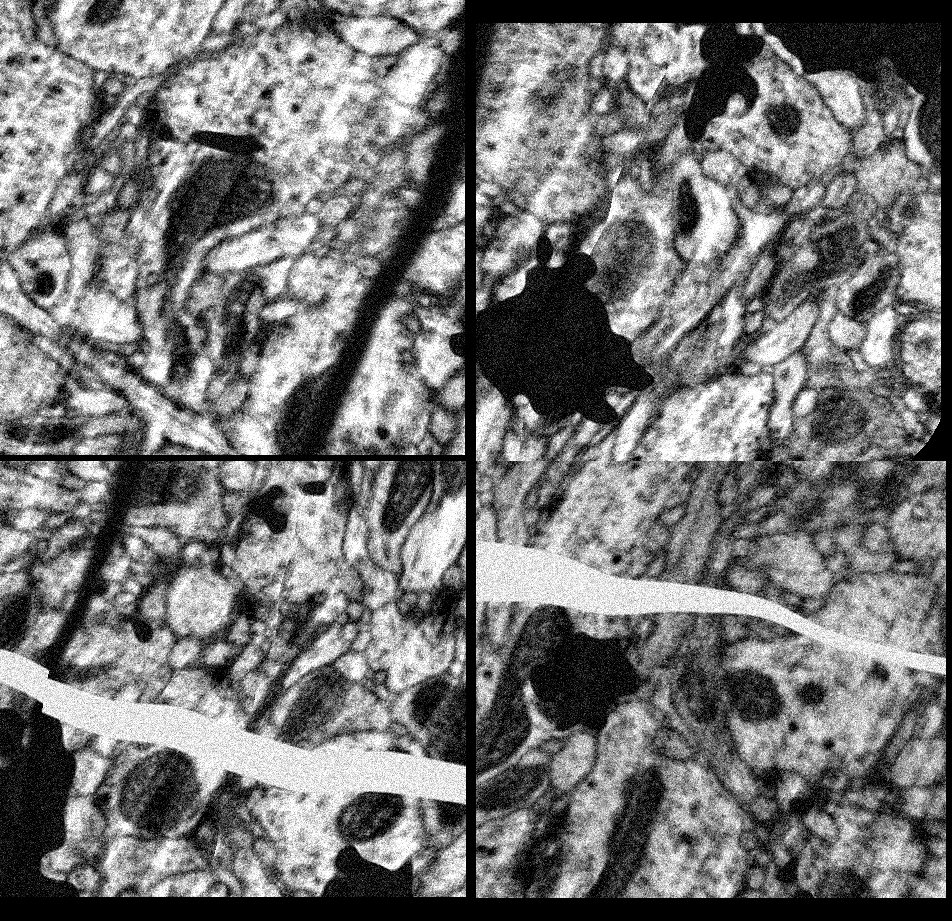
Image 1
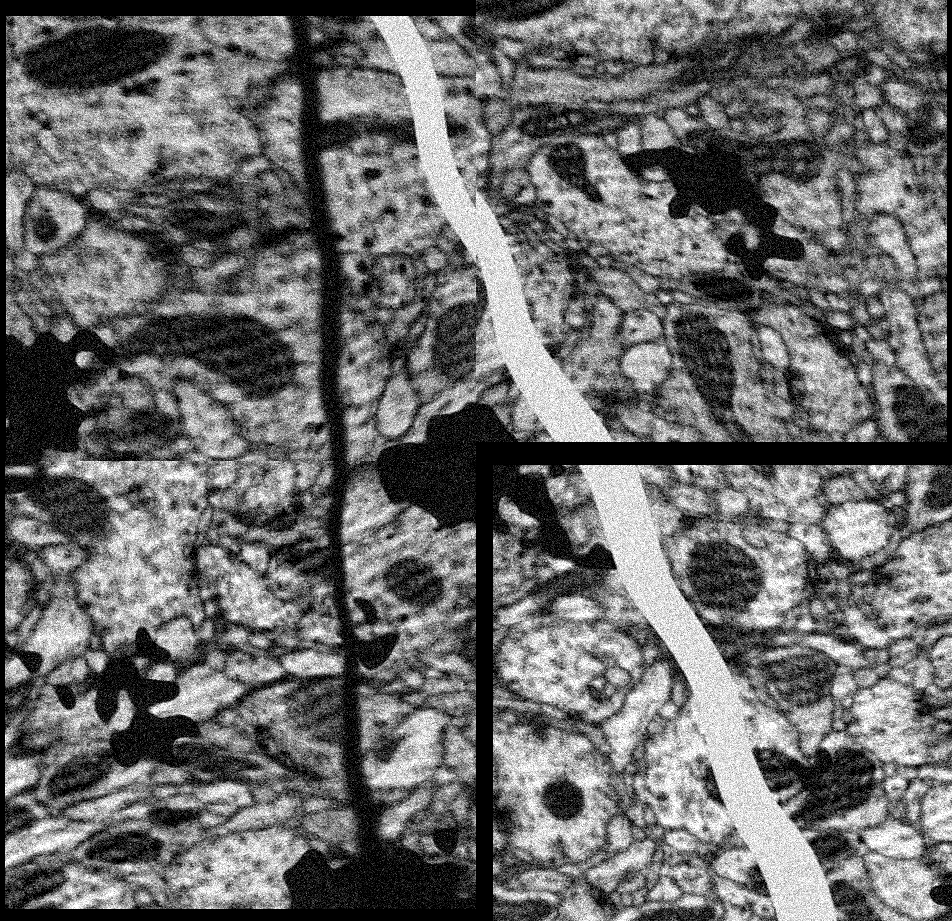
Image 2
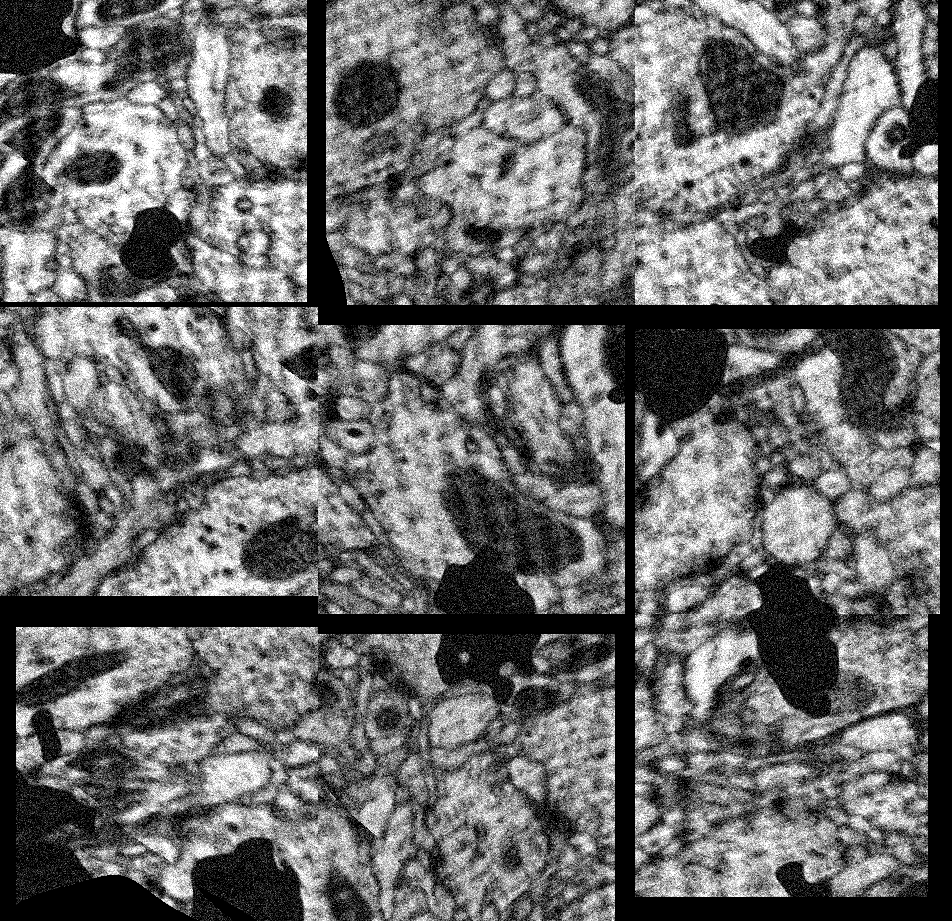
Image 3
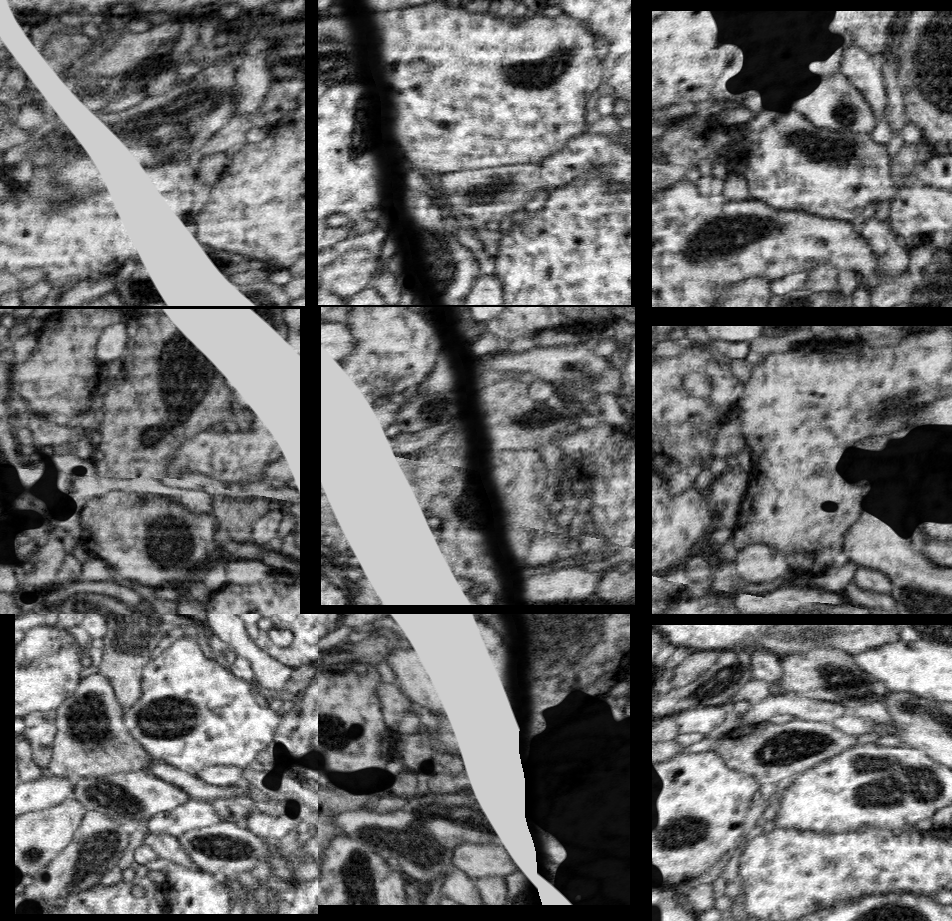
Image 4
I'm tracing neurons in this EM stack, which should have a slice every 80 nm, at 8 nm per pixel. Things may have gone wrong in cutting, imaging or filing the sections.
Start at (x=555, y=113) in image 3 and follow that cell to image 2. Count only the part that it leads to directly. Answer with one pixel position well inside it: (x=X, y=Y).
(x=889, y=236)

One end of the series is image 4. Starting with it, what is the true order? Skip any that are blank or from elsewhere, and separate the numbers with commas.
4, 2, 1, 3

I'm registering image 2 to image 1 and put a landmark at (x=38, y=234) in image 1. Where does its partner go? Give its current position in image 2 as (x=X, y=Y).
(x=71, y=205)

